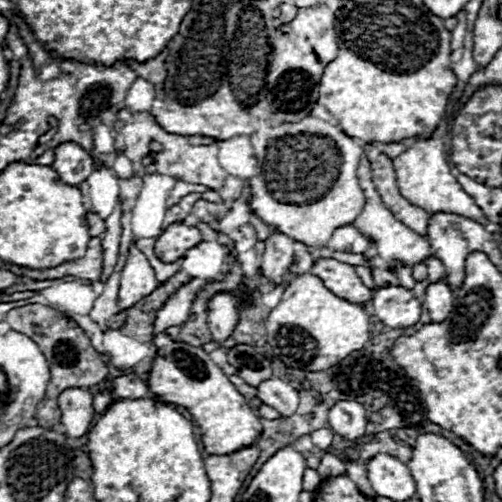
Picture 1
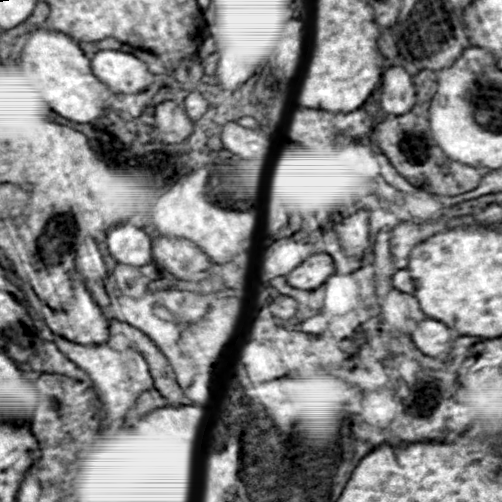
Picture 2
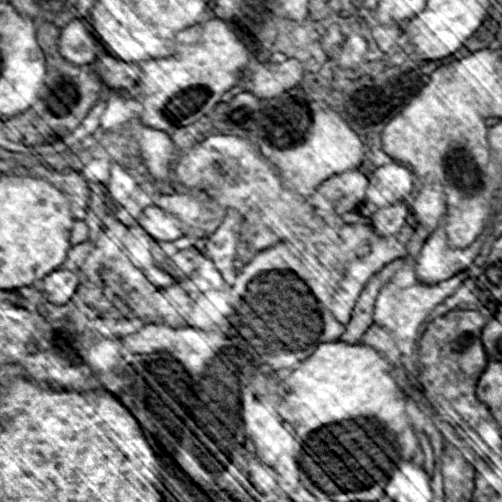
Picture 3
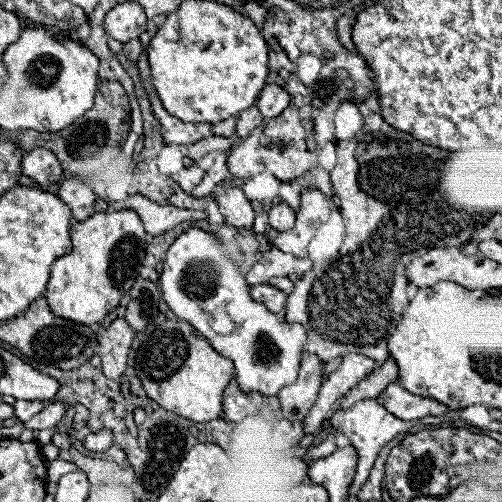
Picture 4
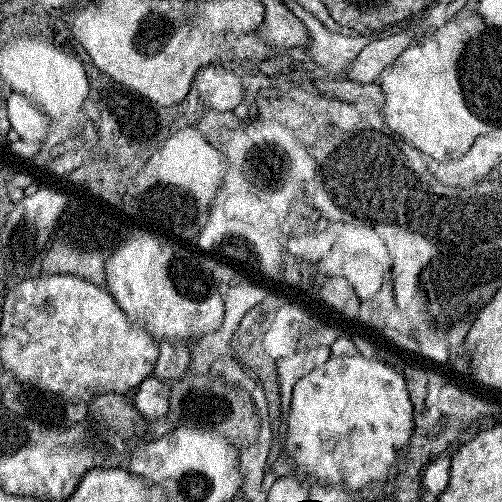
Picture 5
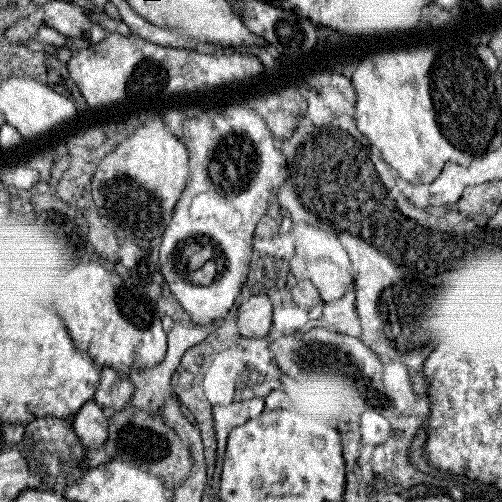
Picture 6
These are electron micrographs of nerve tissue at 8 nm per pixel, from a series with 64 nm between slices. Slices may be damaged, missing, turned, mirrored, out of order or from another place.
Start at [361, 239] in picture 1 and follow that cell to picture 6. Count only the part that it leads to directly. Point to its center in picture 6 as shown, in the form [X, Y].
[281, 107]

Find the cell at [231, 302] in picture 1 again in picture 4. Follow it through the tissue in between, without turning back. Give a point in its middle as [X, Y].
[265, 352]

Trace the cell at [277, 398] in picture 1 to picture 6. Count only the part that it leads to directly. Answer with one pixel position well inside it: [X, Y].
[102, 241]

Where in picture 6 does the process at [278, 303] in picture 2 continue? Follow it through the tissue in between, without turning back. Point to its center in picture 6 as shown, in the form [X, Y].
[305, 295]

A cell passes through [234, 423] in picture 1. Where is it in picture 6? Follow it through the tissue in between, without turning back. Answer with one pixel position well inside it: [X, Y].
[114, 325]

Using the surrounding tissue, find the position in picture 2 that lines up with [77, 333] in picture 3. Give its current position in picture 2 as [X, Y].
[413, 383]

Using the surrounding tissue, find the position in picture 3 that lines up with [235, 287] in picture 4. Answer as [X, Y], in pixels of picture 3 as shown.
[235, 206]

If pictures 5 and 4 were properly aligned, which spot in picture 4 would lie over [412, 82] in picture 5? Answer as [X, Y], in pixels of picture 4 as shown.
[430, 366]

